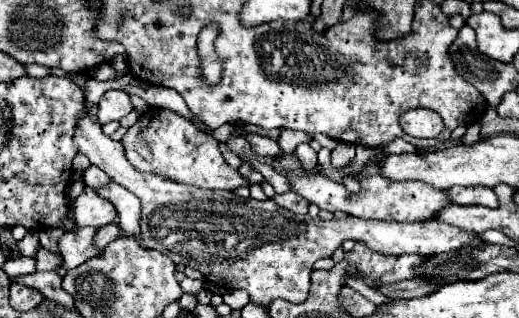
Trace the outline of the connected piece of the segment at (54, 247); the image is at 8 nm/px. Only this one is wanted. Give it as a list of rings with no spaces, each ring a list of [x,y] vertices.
[[[50,227],[50,229],[40,231],[40,245],[44,245],[46,249],[58,253],[58,239],[64,233],[66,233],[66,229],[62,229],[62,227]]]

